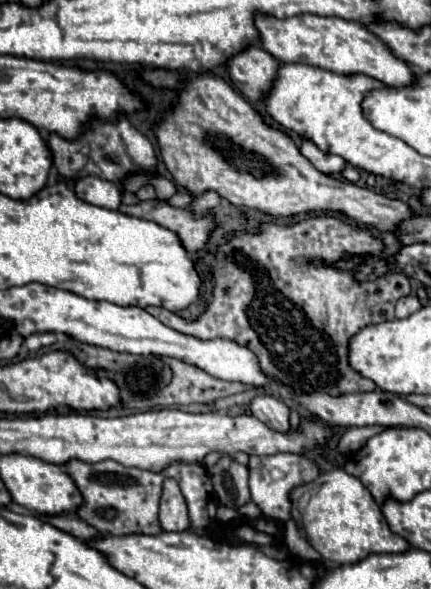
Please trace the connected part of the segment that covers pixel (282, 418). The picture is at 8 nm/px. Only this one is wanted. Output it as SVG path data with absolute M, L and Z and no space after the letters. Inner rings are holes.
M258 396L250 402L250 410L252 410L252 416L256 416L268 428L278 432L290 430L290 408L284 402L272 396Z

